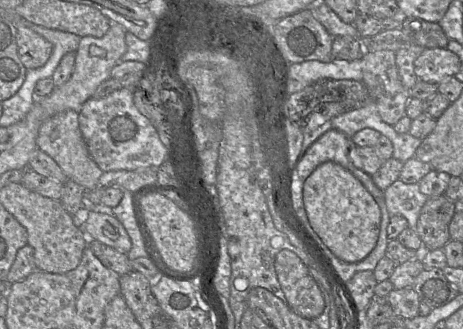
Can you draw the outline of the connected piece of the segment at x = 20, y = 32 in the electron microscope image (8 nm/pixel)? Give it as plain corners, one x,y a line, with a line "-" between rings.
16,22
16,31
17,50
22,64
27,70
42,67
50,58
53,45
24,22

